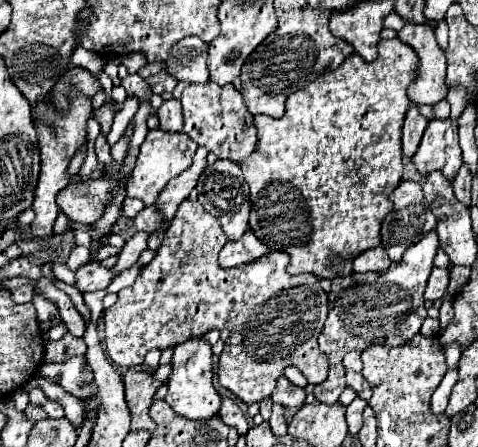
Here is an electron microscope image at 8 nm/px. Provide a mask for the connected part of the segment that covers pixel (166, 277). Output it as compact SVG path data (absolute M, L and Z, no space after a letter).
M184 200L180 204L168 228L168 234L164 234L164 240L152 262L142 266L136 282L120 290L116 304L104 310L104 342L110 360L116 366L132 368L142 364L146 352L152 348L164 352L166 348L182 344L184 338L204 336L214 328L228 328L230 338L226 340L226 346L218 360L218 380L242 402L254 404L268 398L276 386L276 380L288 366L296 366L310 384L324 382L328 376L328 358L320 352L316 338L326 322L328 304L326 292L320 288L318 278L314 274L288 274L288 254L274 250L254 260L254 264L224 270L218 266L218 252L228 240L226 234L222 234L218 218L208 214L200 206L200 202Z

